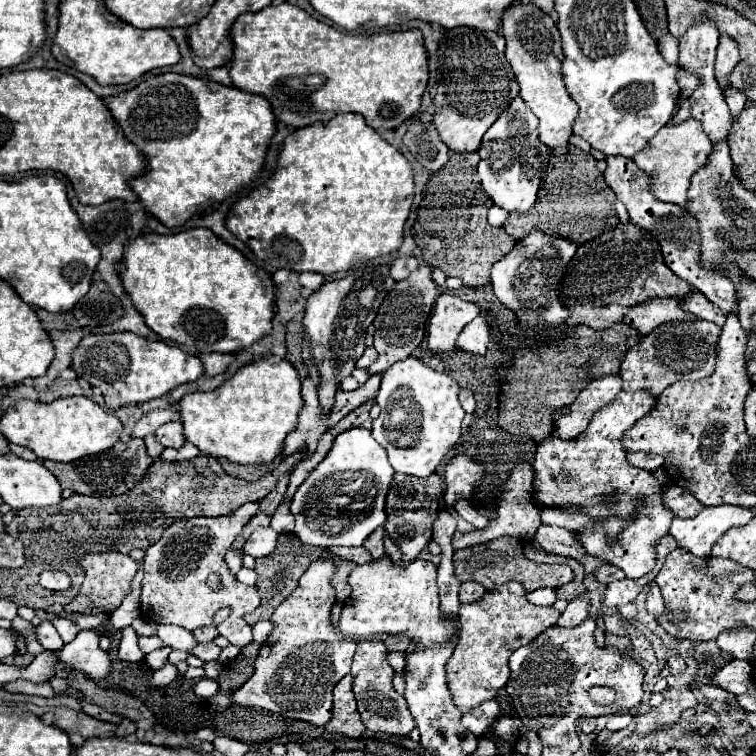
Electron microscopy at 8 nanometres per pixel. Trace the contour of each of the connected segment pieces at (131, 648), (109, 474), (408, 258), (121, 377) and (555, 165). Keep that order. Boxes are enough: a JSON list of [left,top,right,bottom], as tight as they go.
[[119,627,143,661],[45,437,153,497],[391,255,419,281],[71,333,203,409],[503,145,619,245]]

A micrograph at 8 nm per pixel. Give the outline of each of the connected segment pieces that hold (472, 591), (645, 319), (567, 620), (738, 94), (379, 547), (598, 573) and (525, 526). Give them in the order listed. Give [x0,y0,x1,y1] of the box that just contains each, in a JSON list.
[[459,581,485,603],[623,297,695,335],[557,595,591,627],[723,87,747,115],[363,527,385,559],[591,563,625,585],[451,461,541,551]]

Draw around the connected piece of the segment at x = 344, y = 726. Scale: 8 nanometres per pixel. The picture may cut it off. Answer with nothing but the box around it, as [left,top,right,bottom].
[325,675,365,739]

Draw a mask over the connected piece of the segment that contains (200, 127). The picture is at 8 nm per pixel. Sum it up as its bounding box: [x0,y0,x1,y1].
[107,73,275,227]

